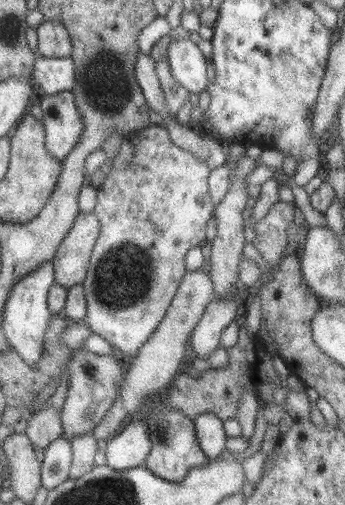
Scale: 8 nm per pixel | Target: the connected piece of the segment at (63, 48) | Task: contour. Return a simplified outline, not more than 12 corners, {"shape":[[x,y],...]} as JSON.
{"shape":[[61,20],[40,29],[41,57],[73,57],[74,42]]}

